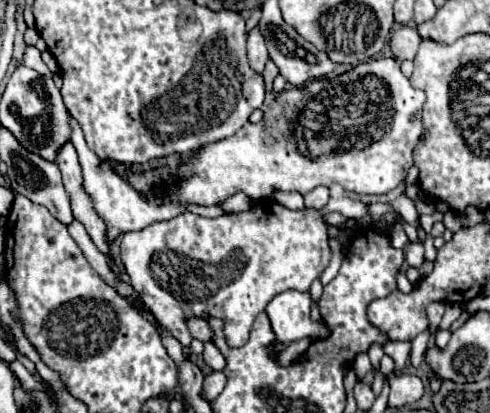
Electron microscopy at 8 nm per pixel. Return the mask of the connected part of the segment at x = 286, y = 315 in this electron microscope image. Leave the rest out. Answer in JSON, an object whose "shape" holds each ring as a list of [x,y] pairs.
{"shape":[[[285,290],[283,294],[277,294],[267,304],[265,310],[271,320],[275,340],[289,344],[307,336],[313,336],[317,340],[327,338],[329,336],[327,326],[313,322],[309,310],[311,310],[309,294],[299,294],[297,290]]]}

